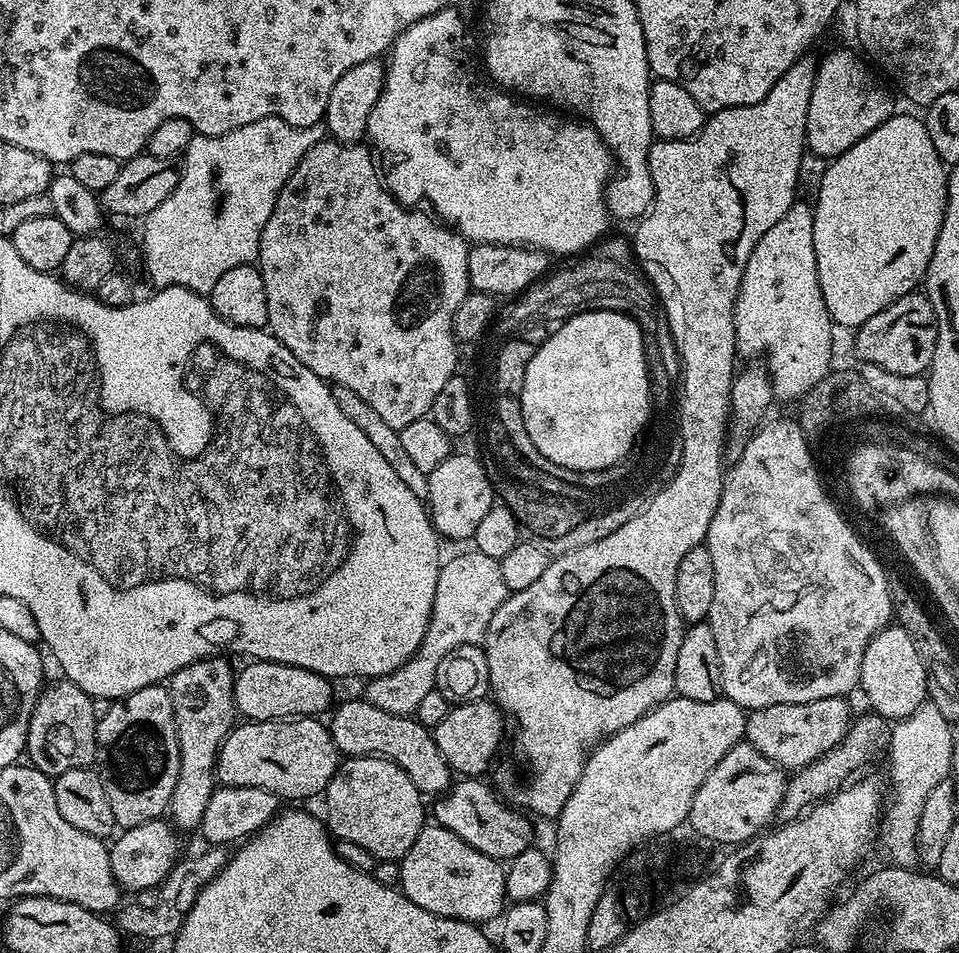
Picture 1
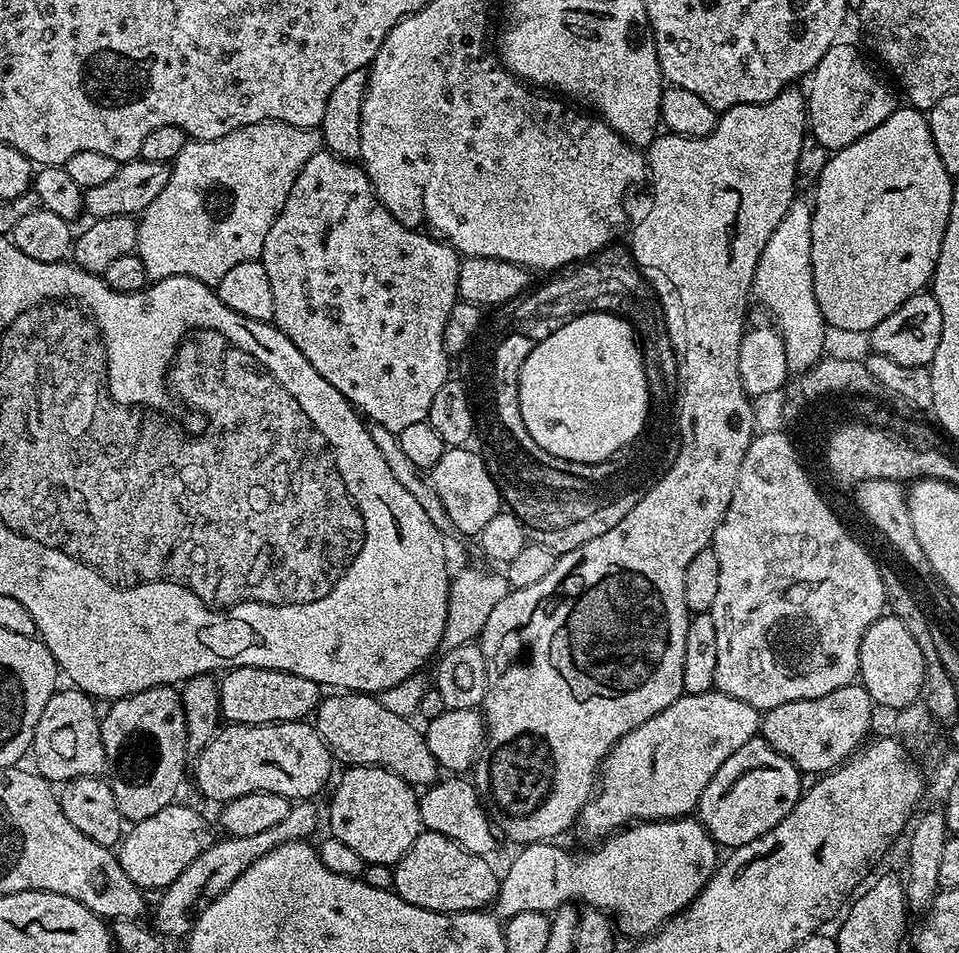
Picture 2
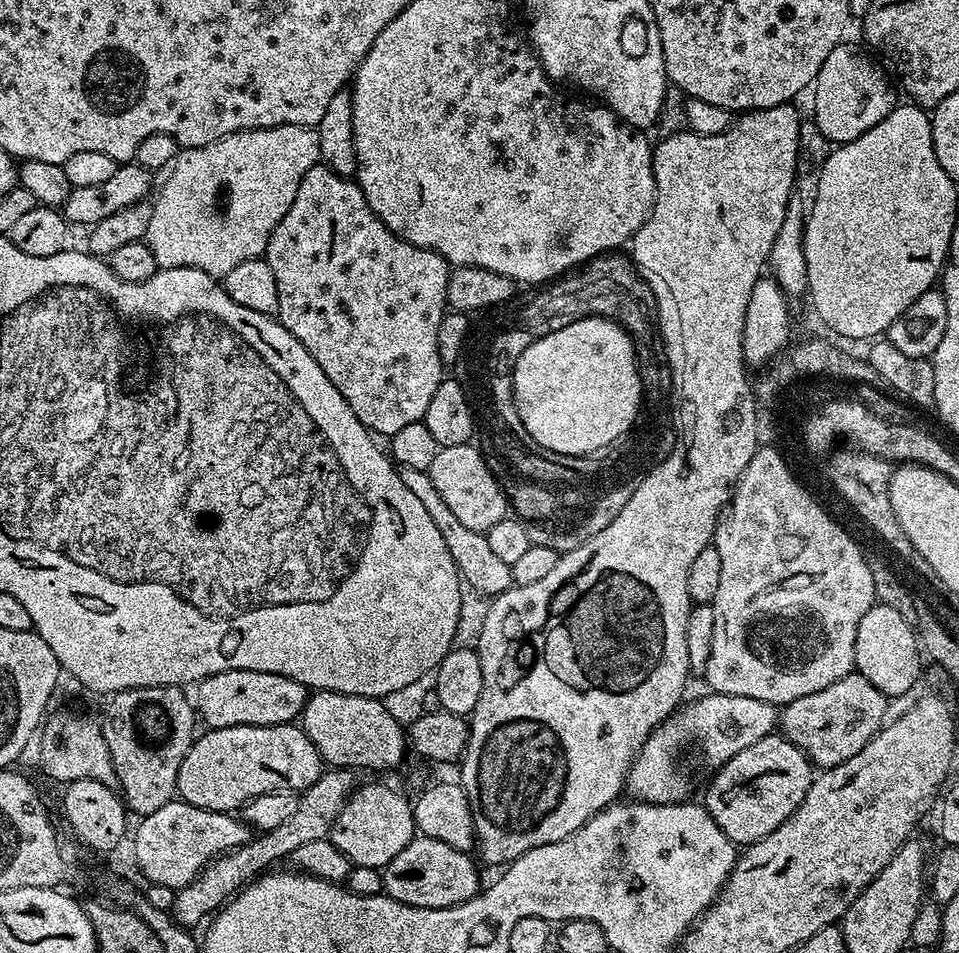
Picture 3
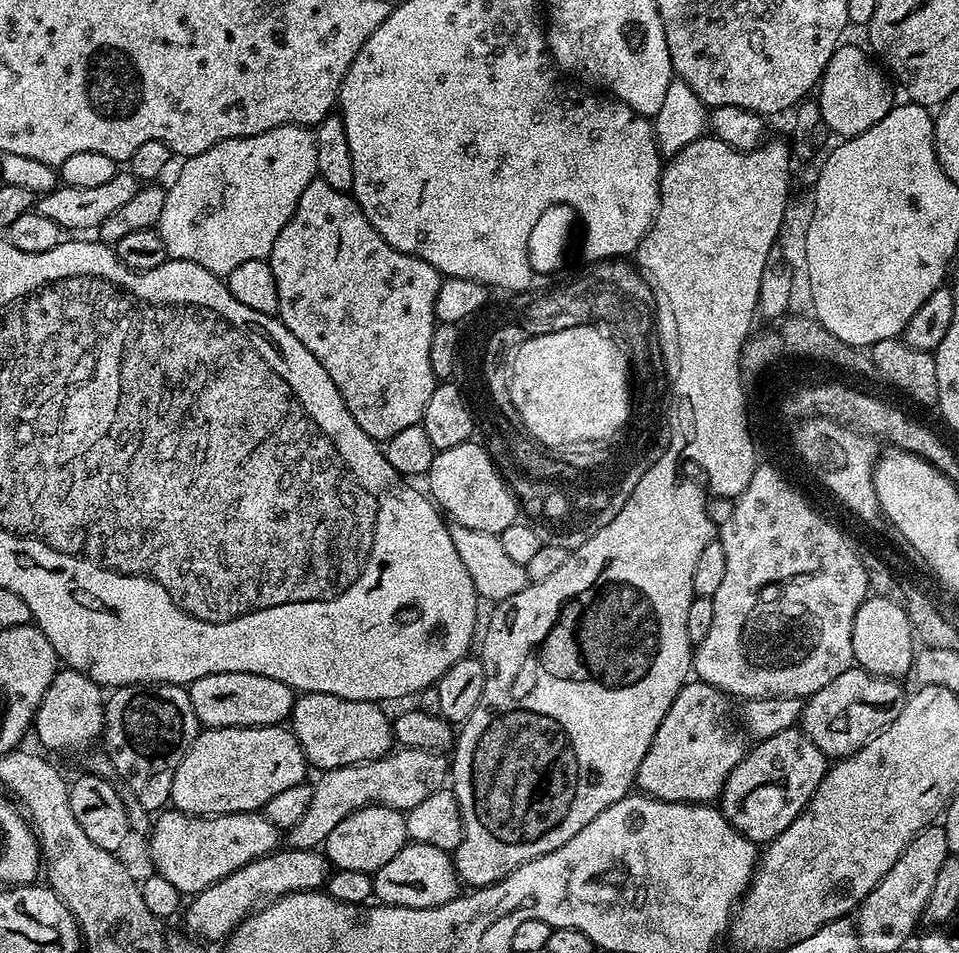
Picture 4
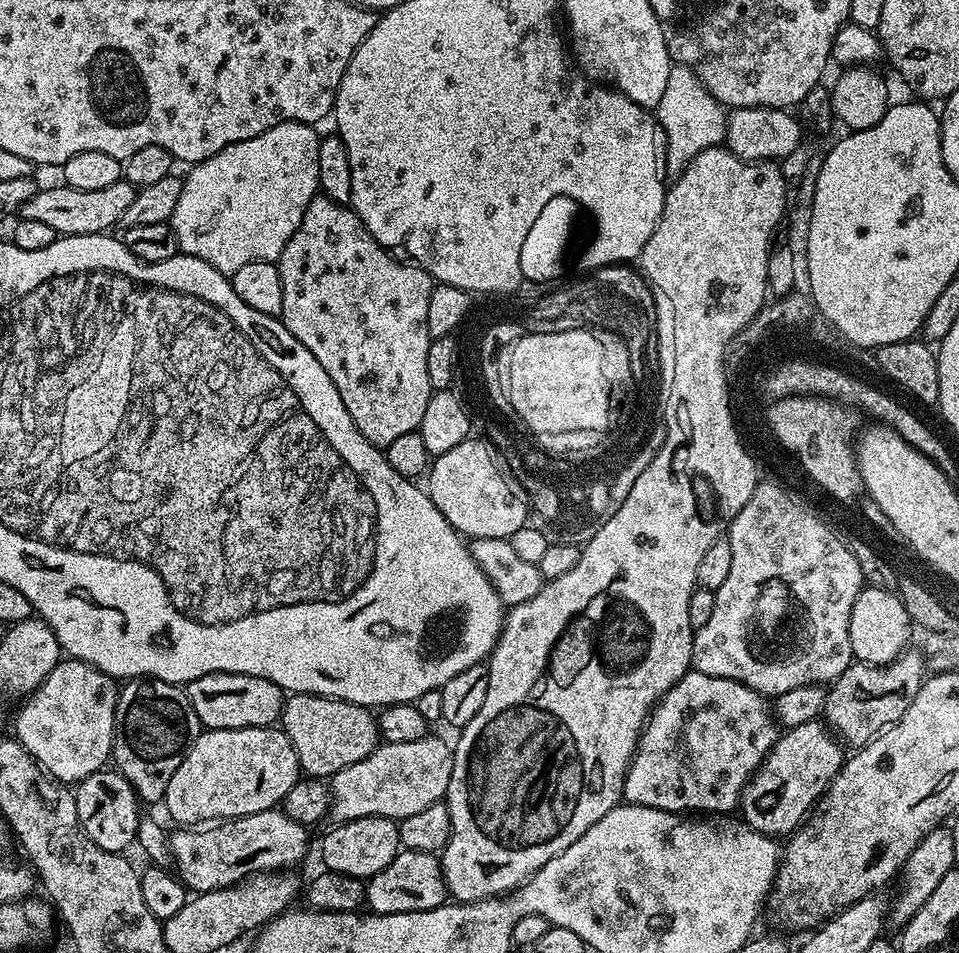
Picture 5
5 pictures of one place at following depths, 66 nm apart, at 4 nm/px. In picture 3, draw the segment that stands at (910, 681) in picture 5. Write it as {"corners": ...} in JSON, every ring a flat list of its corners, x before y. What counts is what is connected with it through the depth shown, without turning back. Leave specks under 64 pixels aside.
{"corners":[[853,670,838,678,838,682,830,682,826,690,783,705,778,712,778,728,791,744,806,753,817,769,833,768,846,762,846,758,854,758,866,742,876,737,886,723,888,704,889,697,880,693,878,686]]}

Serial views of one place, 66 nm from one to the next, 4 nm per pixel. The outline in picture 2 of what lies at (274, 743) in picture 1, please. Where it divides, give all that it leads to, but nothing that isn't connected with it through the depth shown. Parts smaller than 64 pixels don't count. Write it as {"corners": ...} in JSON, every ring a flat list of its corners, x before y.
{"corners":[[287,720,281,724,234,724,229,723,227,726,221,727,216,733,216,737,209,742,204,748,199,749,197,758,194,760,194,768,196,764,196,788,208,800,220,800,219,802,227,802,232,799,241,798,244,794,254,794,255,792,269,792,270,794,278,794,285,797,291,802,299,802,302,800,312,800,323,790,329,787,332,776,332,764,334,765,334,757,330,749,326,746,326,742,316,733,315,727,311,723,304,720]]}

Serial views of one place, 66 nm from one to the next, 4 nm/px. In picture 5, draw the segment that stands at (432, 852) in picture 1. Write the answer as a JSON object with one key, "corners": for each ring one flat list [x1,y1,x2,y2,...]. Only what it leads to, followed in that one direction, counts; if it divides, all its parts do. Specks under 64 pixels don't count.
{"corners":[[401,850,386,870,378,870,378,874,371,876,366,884,366,904,373,913,402,914,434,910,445,903,447,896,448,887,444,884,439,859,430,852]]}

